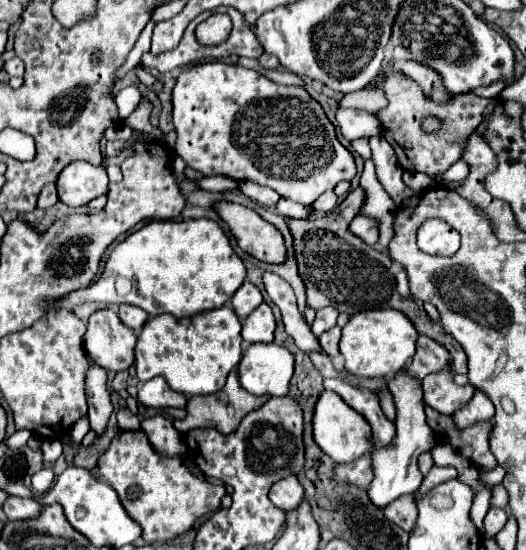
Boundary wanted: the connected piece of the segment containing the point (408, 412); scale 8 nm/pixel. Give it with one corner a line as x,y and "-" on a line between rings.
402,369
400,373
396,373
394,377
388,379
388,389
390,389
390,393
394,397
394,405
396,405
396,421
394,421
396,443
392,447
386,447
384,451
374,451
374,455
372,455
376,479
372,481
372,485
368,489
368,497
370,497
372,505
378,509
384,509
386,505
396,501
404,493
414,493
416,487
420,487
424,477
420,477
416,459
420,453
424,453
436,445
434,431
426,423
420,379
410,375
406,369

